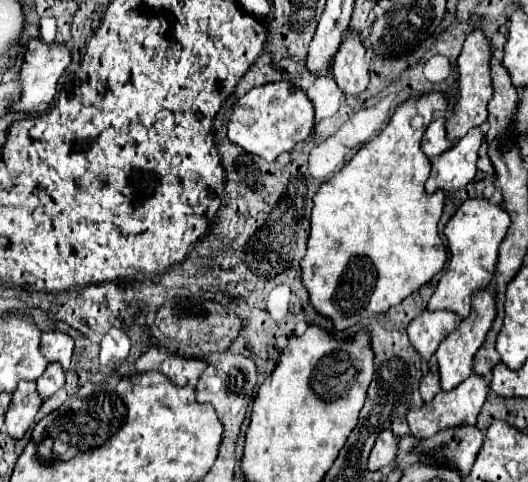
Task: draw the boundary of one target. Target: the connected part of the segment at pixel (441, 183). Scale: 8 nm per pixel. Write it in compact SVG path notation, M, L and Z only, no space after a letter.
M472 128L460 142L454 142L444 154L432 160L432 172L426 182L426 192L434 194L442 190L444 194L452 194L462 190L476 174L478 150L484 144L484 134L480 128Z

